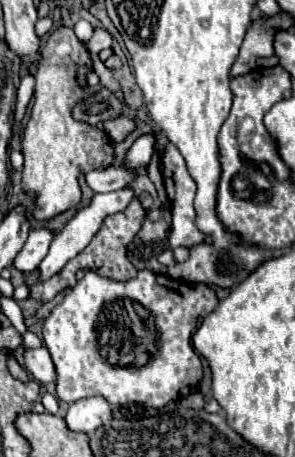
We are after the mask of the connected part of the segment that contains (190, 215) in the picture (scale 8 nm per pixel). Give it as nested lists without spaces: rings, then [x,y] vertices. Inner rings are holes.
[[[166,144],[162,156],[162,178],[166,194],[172,206],[172,236],[170,246],[194,246],[210,244],[210,236],[198,230],[196,212],[194,212],[194,180],[186,172],[186,162],[174,144]]]

